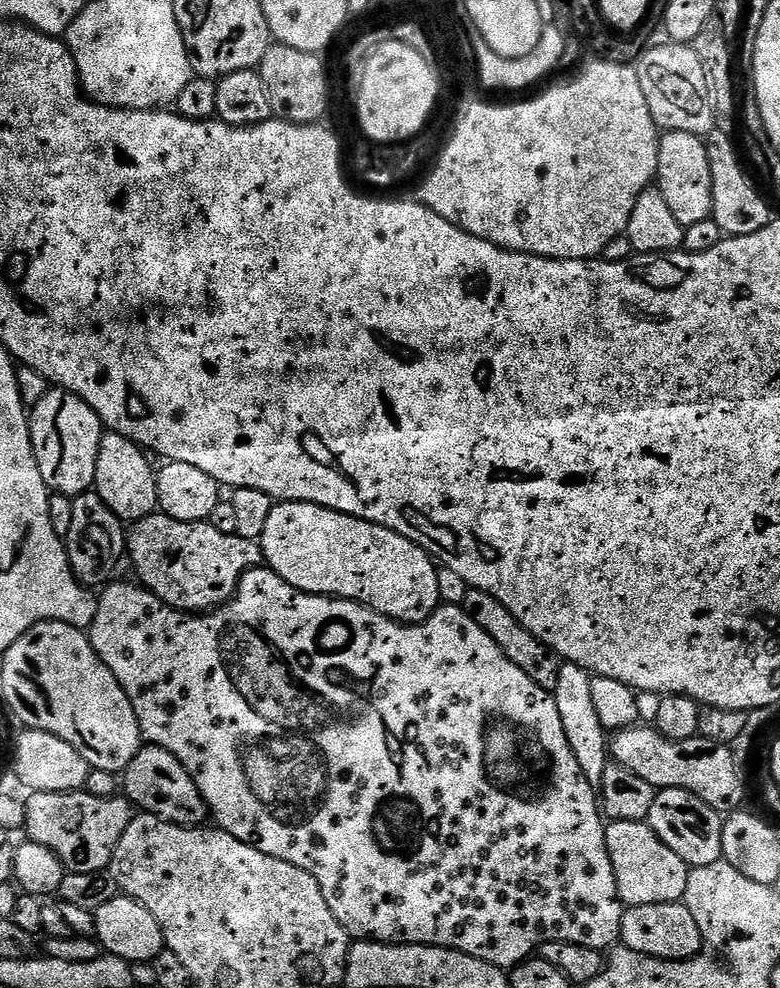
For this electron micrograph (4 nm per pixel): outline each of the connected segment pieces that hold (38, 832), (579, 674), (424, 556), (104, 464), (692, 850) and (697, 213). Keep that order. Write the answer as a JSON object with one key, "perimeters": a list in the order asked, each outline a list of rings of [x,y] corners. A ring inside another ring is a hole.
{"perimeters":[[[[77,790],[74,792],[32,792],[26,800],[28,810],[27,835],[36,844],[45,844],[54,850],[65,869],[74,872],[103,872],[112,863],[112,855],[126,834],[126,826],[130,826],[134,815],[134,805],[123,795],[97,795],[94,791]]],[[[561,663],[560,673],[558,674],[558,686],[554,690],[558,714],[562,714],[562,730],[566,730],[566,738],[578,758],[578,764],[586,774],[586,778],[594,786],[599,786],[606,774],[606,766],[610,763],[610,736],[602,726],[598,718],[598,709],[594,706],[594,697],[590,694],[592,686],[592,676],[582,666],[578,664]]],[[[286,500],[273,503],[270,518],[266,522],[266,530],[262,530],[258,543],[267,567],[271,568],[273,572],[277,572],[290,586],[294,586],[303,592],[313,592],[316,596],[335,596],[342,600],[353,600],[355,604],[364,604],[367,608],[372,608],[392,620],[399,620],[402,624],[420,624],[426,618],[433,616],[436,609],[441,607],[442,601],[438,594],[437,561],[433,559],[428,549],[416,544],[410,538],[398,534],[393,528],[387,528],[385,524],[375,524],[369,520],[335,512],[333,508],[327,508],[321,504],[311,504],[305,500]]],[[[105,431],[98,450],[94,491],[114,510],[114,514],[118,514],[125,522],[135,522],[157,511],[156,472],[148,461],[148,456],[149,453],[145,449],[122,433]]],[[[661,788],[650,806],[646,823],[652,827],[654,834],[682,858],[689,869],[698,866],[710,866],[724,855],[722,850],[722,830],[725,817],[711,808],[702,798],[681,788]]],[[[664,132],[660,137],[655,183],[683,228],[709,219],[712,215],[712,175],[707,143],[693,132]]]]}

